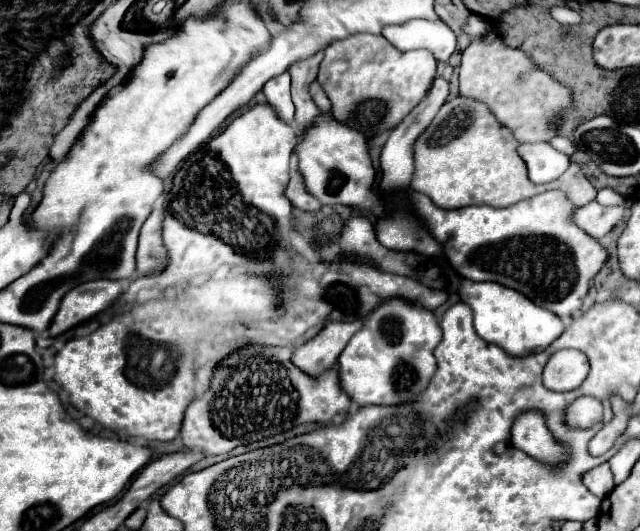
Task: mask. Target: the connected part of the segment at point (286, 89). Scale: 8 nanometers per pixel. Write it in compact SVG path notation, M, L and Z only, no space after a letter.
M284 72L276 78L270 78L264 84L262 92L268 98L268 102L272 104L272 108L276 110L276 114L280 114L280 118L284 118L286 122L294 120L294 104L290 100L290 74L288 72Z

